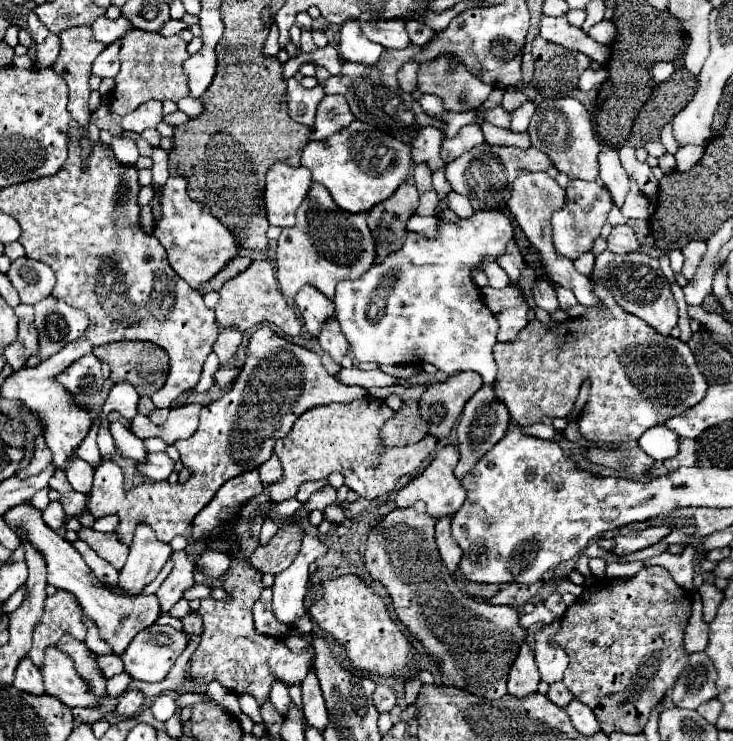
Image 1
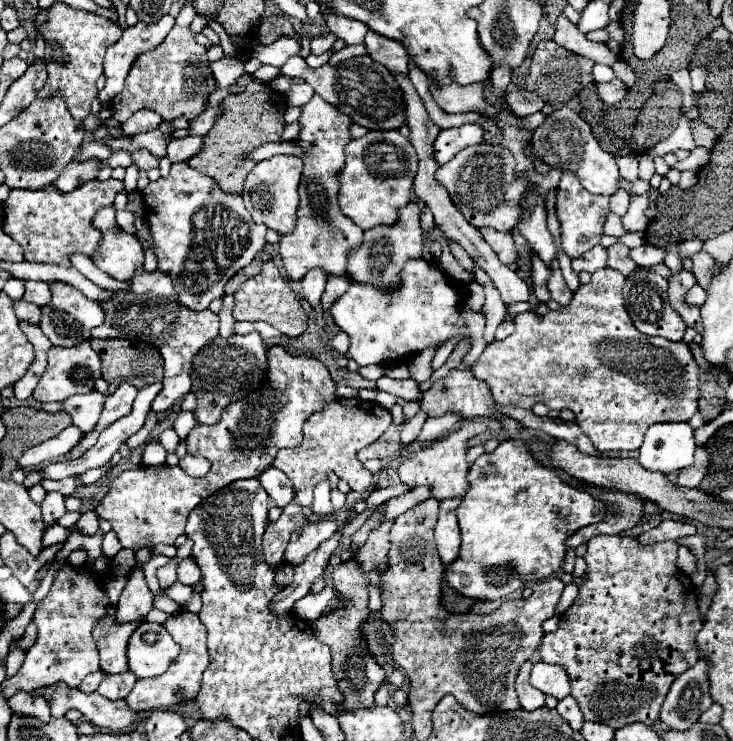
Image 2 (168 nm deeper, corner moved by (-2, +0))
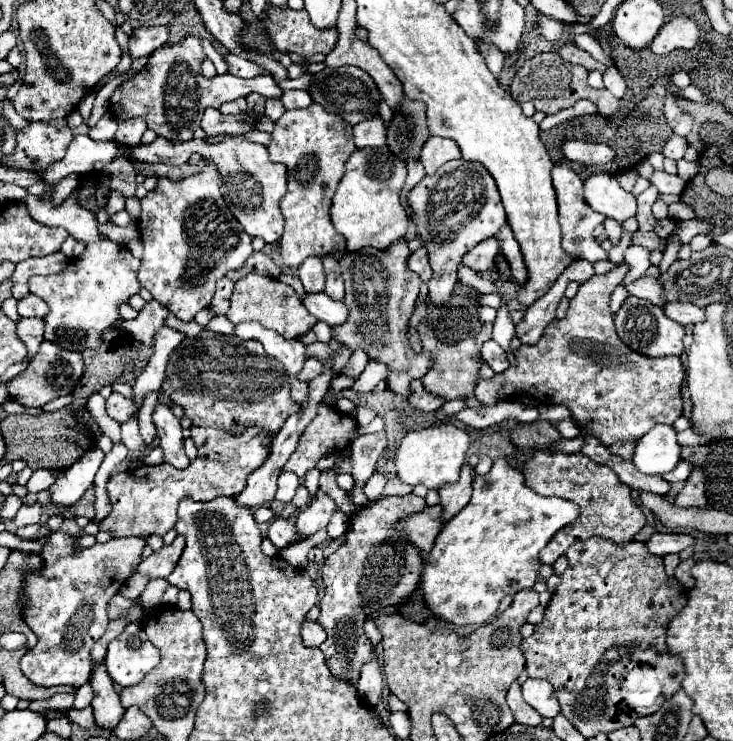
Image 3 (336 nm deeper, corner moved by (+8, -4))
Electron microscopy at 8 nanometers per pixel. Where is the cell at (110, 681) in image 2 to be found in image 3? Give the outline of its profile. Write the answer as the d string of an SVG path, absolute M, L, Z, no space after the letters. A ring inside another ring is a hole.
M86 682L82 688L78 688L76 692L76 702L74 708L86 708L92 702L92 686Z

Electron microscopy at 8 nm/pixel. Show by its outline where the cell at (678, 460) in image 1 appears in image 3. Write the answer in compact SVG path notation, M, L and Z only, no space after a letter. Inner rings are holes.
M696 468L690 478L684 484L684 490L676 496L676 504L680 508L708 508L706 500L706 486L704 486L704 474L700 468Z

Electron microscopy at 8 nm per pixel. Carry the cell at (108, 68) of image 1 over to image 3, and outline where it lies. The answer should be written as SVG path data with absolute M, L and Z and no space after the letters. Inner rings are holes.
M142 26L142 28L134 28L134 36L130 38L132 60L152 54L156 48L166 44L168 38L170 38L170 26Z

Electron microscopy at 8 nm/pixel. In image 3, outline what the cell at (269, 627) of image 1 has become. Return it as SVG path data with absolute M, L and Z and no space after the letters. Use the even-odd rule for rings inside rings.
M336 510L332 520L330 520L330 524L328 524L330 538L340 538L346 532L346 522L348 522L348 516L342 514L340 510Z

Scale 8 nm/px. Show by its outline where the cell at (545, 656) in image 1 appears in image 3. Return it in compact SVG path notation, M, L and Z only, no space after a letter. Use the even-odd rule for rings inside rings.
M528 678L522 684L524 700L542 716L542 718L556 718L560 714L558 700L552 696L554 688L546 680Z

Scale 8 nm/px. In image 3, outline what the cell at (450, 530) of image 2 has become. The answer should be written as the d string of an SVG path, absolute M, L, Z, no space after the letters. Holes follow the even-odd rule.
M464 464L460 480L452 482L450 486L442 486L442 490L438 490L442 498L440 504L444 506L444 522L450 520L468 504L472 494L472 480L474 480L474 468L470 464Z

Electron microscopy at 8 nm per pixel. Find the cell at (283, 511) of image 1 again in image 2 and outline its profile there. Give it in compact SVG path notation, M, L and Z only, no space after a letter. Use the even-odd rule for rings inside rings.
M328 480L320 482L316 488L314 488L314 502L312 502L312 512L320 518L326 518L334 512L332 508L332 502L330 498L331 486L328 484Z

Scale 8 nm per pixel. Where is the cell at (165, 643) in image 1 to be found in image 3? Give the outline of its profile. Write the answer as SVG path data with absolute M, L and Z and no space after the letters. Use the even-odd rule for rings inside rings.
M128 624L118 638L108 644L106 670L120 686L134 686L160 662L160 652L148 642L140 624Z

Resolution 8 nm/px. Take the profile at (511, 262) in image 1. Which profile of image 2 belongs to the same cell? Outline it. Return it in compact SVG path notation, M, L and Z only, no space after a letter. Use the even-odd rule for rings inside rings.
M480 228L480 232L482 232L482 238L498 254L500 262L510 266L510 268L516 268L516 246L514 246L512 234L500 232L500 230L494 230L494 228Z

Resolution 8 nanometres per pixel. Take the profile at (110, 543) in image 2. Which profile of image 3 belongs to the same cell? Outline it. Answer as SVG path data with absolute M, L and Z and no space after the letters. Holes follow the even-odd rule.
M52 532L38 552L44 566L28 572L22 584L22 620L38 636L34 648L22 660L22 672L38 686L82 686L90 676L92 644L104 634L108 624L108 602L122 584L136 574L146 542L142 538L112 538L88 548L80 546L80 536Z

